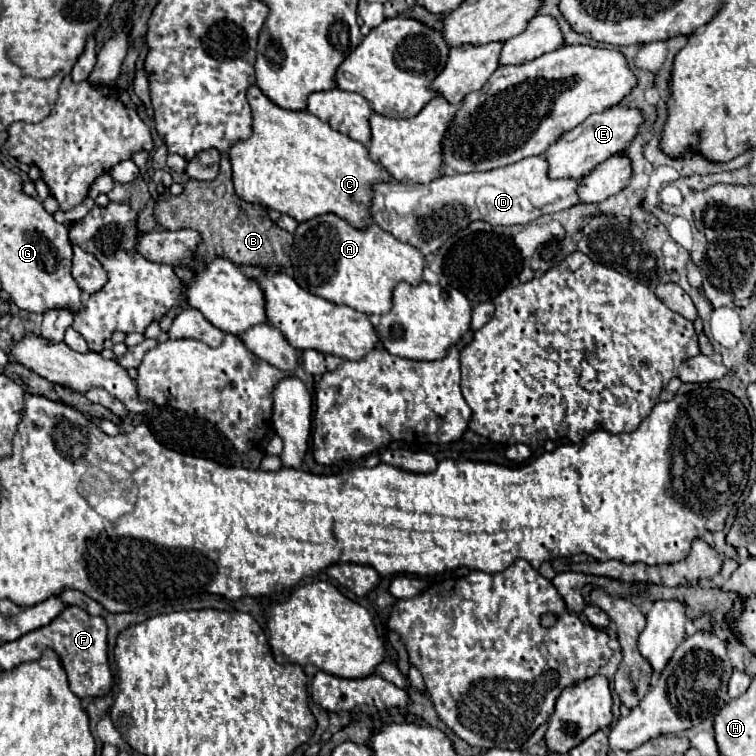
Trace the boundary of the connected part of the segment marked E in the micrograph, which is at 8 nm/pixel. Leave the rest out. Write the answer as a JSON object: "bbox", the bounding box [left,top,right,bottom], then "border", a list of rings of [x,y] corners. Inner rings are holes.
{"bbox":[547,105,645,179],"border":[[[613,105],[601,113],[589,115],[589,119],[577,125],[573,131],[565,133],[553,147],[549,147],[547,161],[549,161],[549,177],[551,179],[579,179],[591,173],[599,163],[607,161],[611,155],[621,153],[639,133],[639,127],[645,123],[645,117],[639,109]]]}

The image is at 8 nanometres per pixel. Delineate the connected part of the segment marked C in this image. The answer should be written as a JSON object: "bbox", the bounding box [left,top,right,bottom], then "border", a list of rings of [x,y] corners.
{"bbox":[229,85,393,229],"border":[[[257,85],[249,87],[247,101],[253,113],[253,135],[229,149],[235,193],[249,203],[291,215],[299,223],[323,213],[335,213],[355,229],[365,229],[373,221],[371,185],[393,181],[369,157],[369,149],[333,131],[309,111],[285,111],[277,107]]]}

